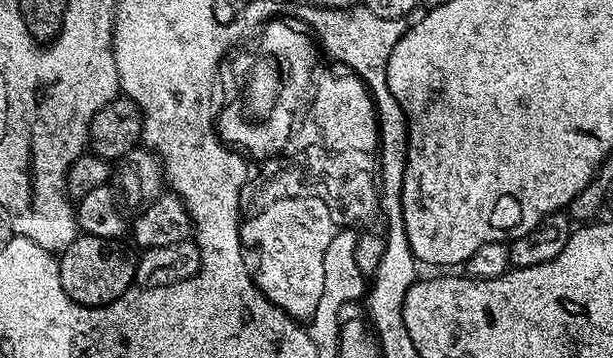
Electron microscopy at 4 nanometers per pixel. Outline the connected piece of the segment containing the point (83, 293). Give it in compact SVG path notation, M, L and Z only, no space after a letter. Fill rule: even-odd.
M82 234L58 258L58 279L64 292L81 306L106 306L134 286L135 259L121 241Z

